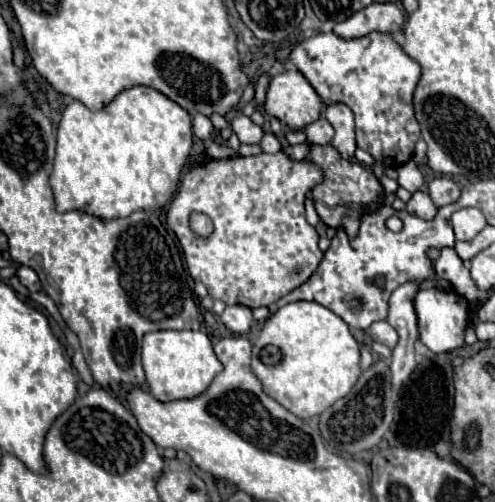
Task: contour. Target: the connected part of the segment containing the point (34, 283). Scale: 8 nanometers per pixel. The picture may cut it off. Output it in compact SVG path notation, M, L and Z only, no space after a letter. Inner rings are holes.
M20 266L16 276L20 278L20 282L30 290L30 292L40 292L42 290L42 284L40 284L40 278L38 274L30 268L30 266Z

